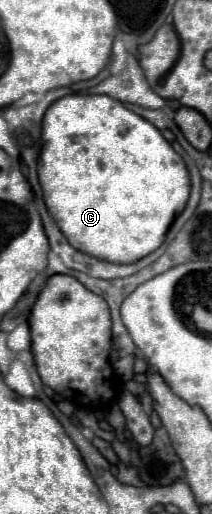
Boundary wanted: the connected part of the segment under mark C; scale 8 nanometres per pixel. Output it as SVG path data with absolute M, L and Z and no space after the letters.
M67 95L47 109L41 139L39 183L43 199L49 215L75 249L109 263L135 263L165 241L173 219L187 205L189 171L155 125L109 95Z

